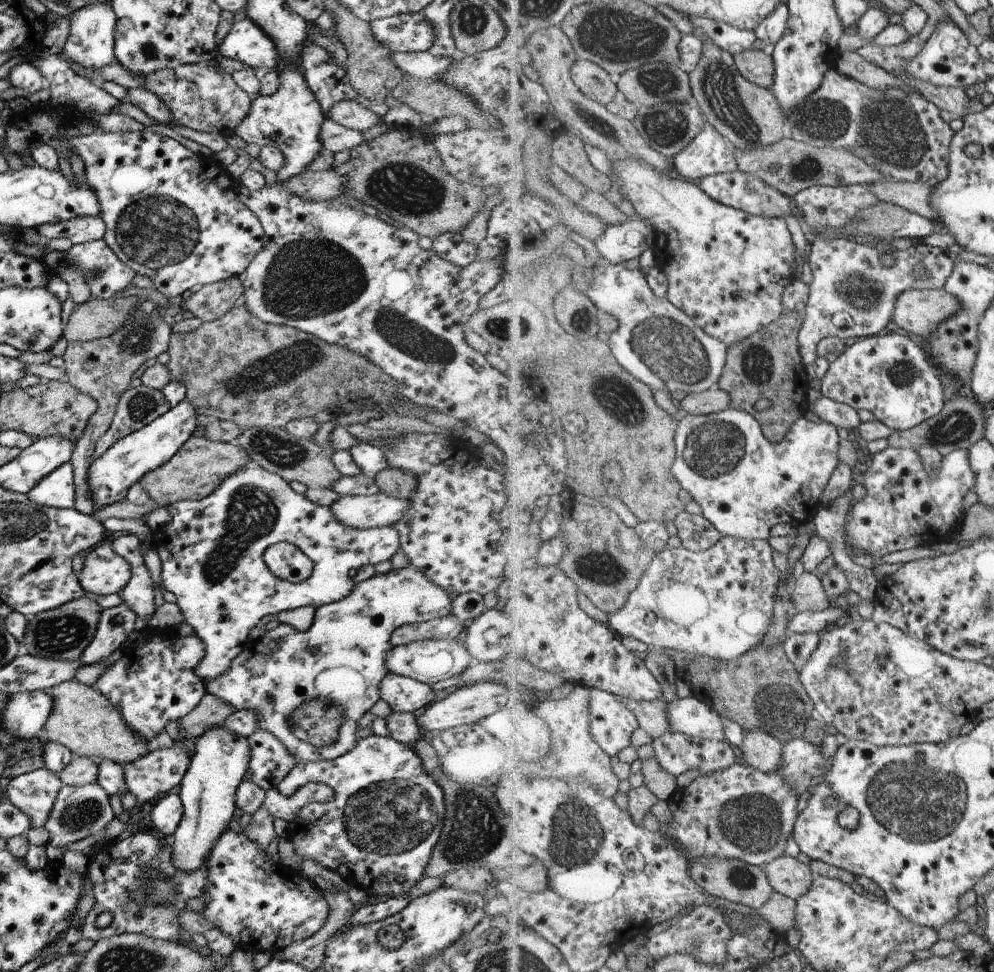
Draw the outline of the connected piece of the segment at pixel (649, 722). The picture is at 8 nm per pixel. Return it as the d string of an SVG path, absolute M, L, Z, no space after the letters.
M615 696L628 706L639 719L640 726L653 738L664 735L671 731L670 722L667 716L667 702L662 699L654 701L636 701L629 697Z

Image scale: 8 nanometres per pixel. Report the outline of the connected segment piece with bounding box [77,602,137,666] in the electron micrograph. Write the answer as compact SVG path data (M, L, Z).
M125 603L102 609L94 636L77 658L83 665L96 665L109 658L117 648L127 643L136 614Z

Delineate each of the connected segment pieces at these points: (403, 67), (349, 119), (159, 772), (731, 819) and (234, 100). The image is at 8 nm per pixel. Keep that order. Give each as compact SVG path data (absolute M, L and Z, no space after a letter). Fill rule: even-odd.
M427 51L394 52L391 59L402 73L407 72L411 77L421 80L438 80L438 76L453 62L451 58L436 57Z
M351 98L340 100L326 110L326 118L348 129L363 132L379 123L379 117Z
M153 747L140 757L123 764L122 773L125 792L133 794L136 800L135 806L149 802L149 800L153 800L161 794L167 794L173 786L177 786L181 777L185 774L190 756L191 754L182 750L181 747Z
M735 762L727 768L715 771L712 775L700 775L685 789L685 796L669 804L674 819L665 827L667 834L693 859L702 856L717 855L724 859L739 859L752 865L762 867L764 864L777 860L785 854L787 840L795 831L798 796L792 787L784 782L784 778L775 773L764 773Z
M185 63L174 69L162 68L138 76L142 88L152 92L167 107L173 121L193 130L220 134L234 134L234 128L248 115L252 100L227 74L207 63Z

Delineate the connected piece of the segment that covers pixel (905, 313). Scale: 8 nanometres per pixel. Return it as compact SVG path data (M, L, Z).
M917 288L897 297L892 321L927 340L938 324L960 310L960 300L945 289Z

